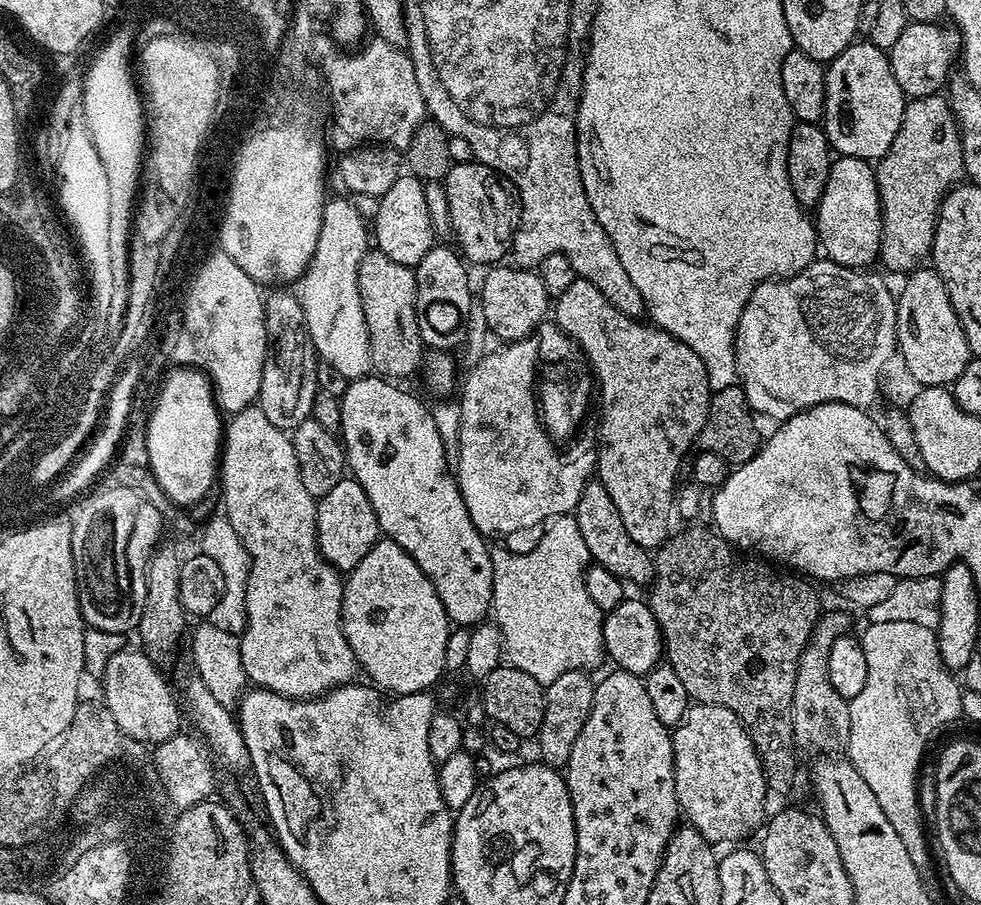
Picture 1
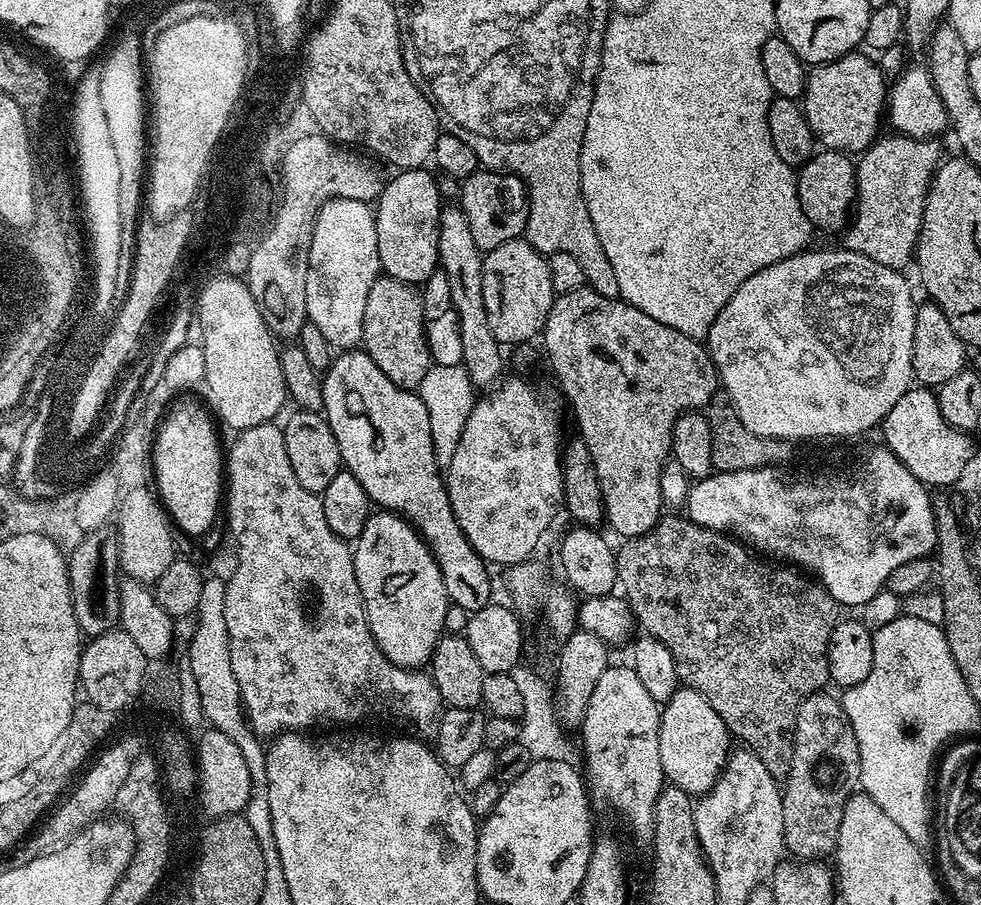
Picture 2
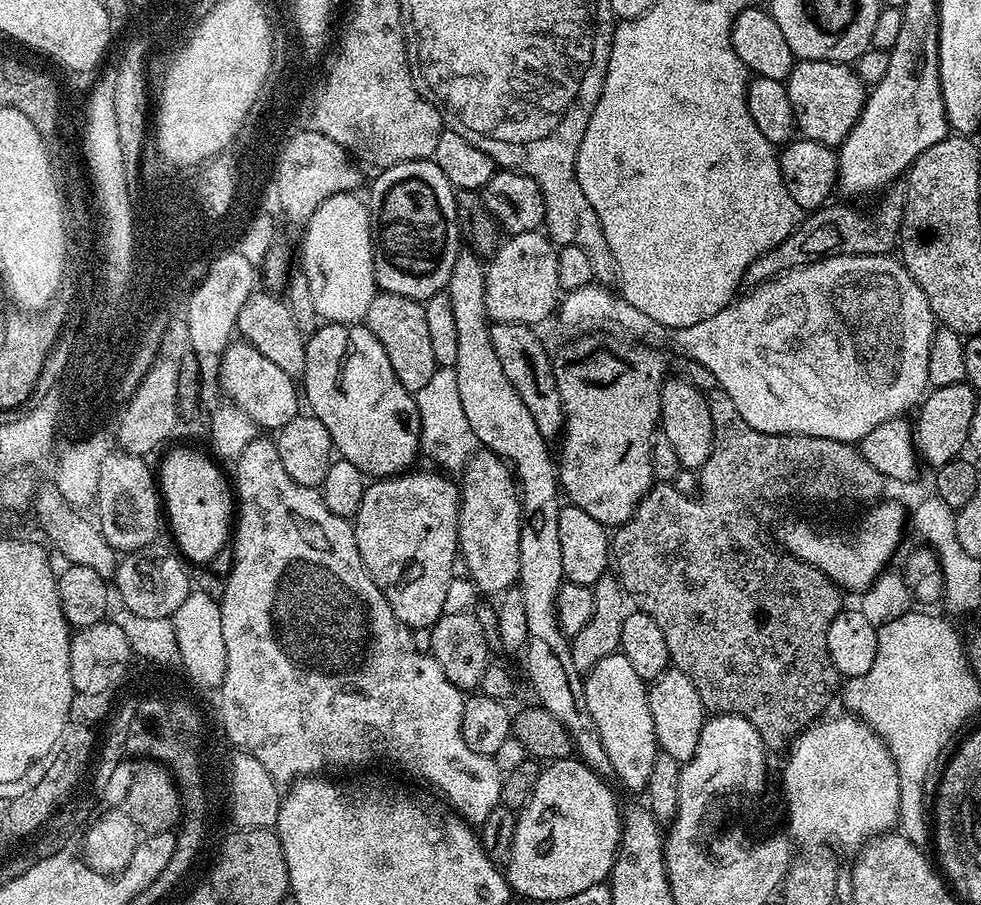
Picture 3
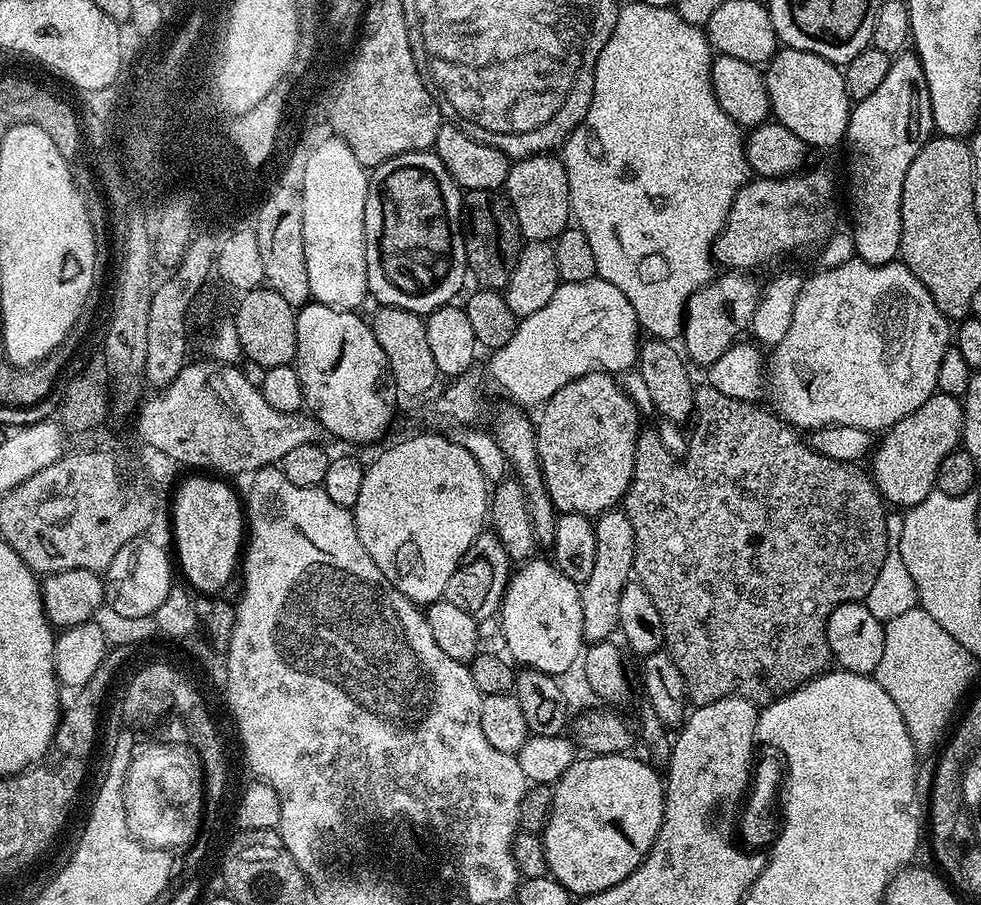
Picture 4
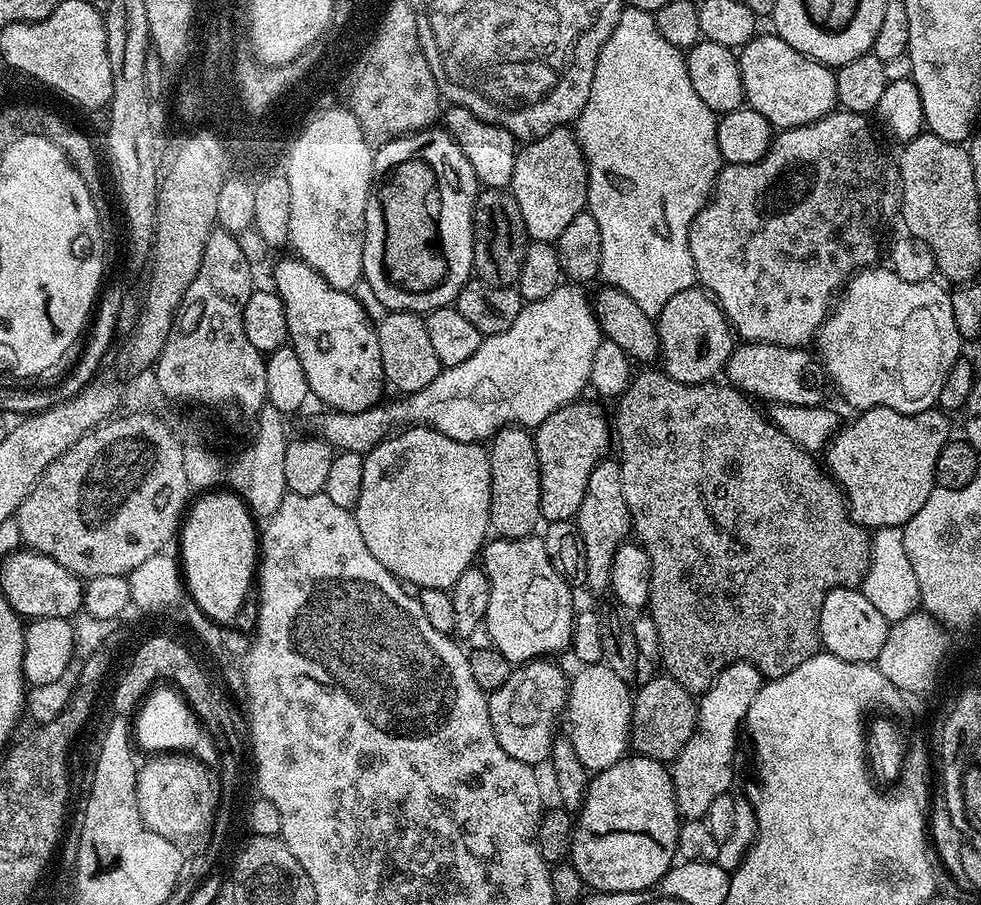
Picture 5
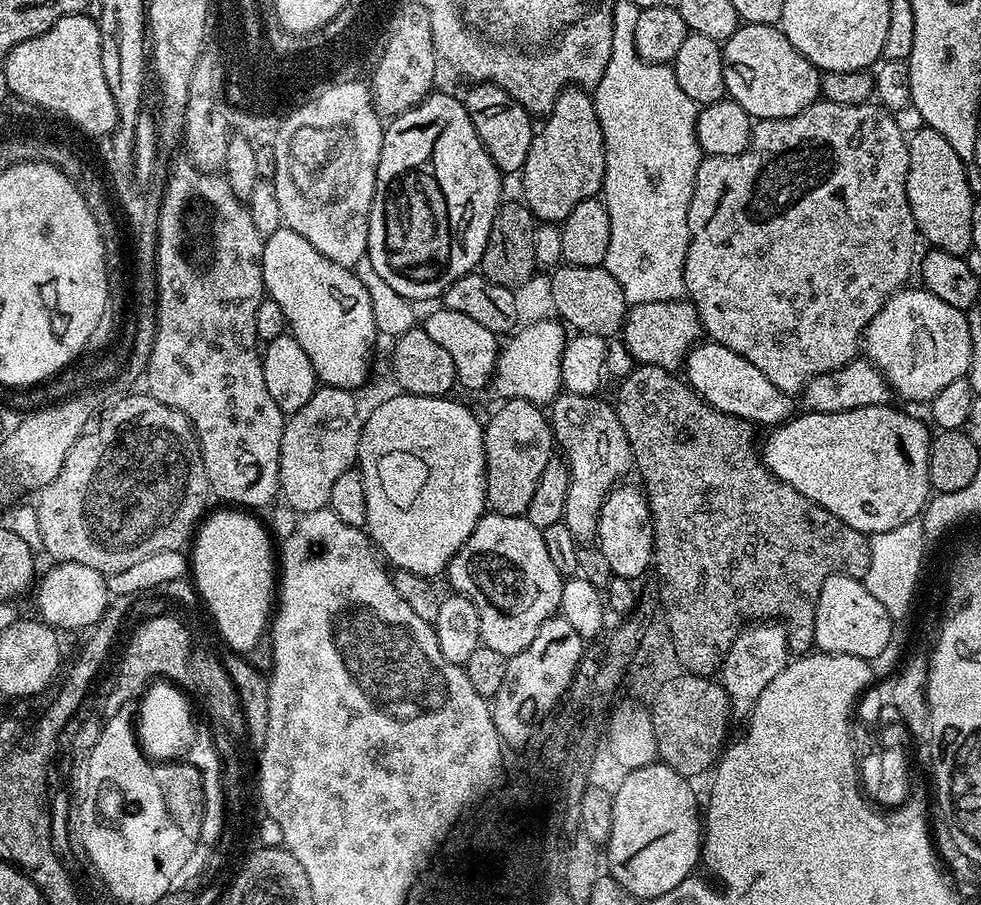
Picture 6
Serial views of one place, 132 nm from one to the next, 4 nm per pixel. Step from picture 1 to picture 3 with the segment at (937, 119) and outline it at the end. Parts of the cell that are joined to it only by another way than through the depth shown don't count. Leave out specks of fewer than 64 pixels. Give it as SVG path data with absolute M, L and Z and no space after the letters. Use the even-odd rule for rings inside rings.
M900 190L892 191L883 193L884 201L873 212L859 212L856 208L832 202L805 215L800 225L785 240L778 242L778 246L766 250L766 254L750 262L744 275L744 284L764 284L786 270L799 268L801 264L813 264L816 260L825 260L827 256L889 255L897 247L900 223L904 217L904 193Z

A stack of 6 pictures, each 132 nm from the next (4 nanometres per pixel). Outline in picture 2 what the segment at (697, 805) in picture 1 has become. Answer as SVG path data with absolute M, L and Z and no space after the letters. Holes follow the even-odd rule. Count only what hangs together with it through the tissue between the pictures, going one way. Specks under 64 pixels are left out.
M681 686L676 689L674 698L662 705L658 755L662 758L662 770L667 783L678 785L693 798L703 796L714 786L733 748L734 737L726 722L718 718L718 710L714 710L714 706L710 706L708 699L698 694L698 690Z

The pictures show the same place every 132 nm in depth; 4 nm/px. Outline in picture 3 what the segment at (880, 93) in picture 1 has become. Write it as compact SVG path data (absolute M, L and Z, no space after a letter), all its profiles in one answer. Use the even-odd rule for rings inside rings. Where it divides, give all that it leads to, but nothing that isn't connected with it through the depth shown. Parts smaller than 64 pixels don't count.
M802 60L793 63L786 83L799 135L819 144L839 146L864 109L866 85L858 78L855 67L825 60Z

